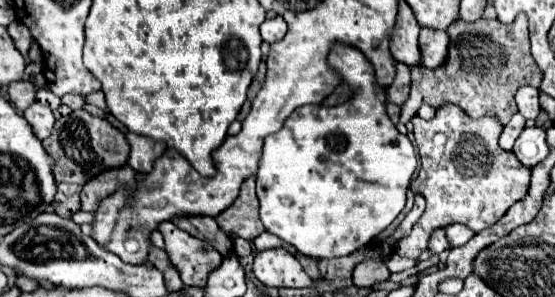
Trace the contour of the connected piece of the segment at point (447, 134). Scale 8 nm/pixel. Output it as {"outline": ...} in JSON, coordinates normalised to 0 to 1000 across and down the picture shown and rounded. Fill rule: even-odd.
{"outline":[[[798,354],[777,407],[748,394],[744,421],[748,481],[759,522],[759,576],[741,616],[741,643],[755,650],[769,677],[769,697],[744,778],[715,818],[715,852],[723,865],[755,872],[784,771],[834,751],[863,785],[895,751],[914,704],[953,643],[957,576],[946,569],[921,508],[899,495],[906,428],[895,394],[849,401],[820,354]]]}

